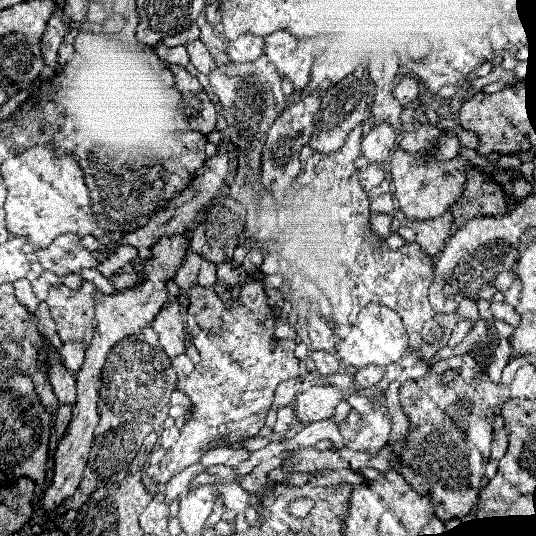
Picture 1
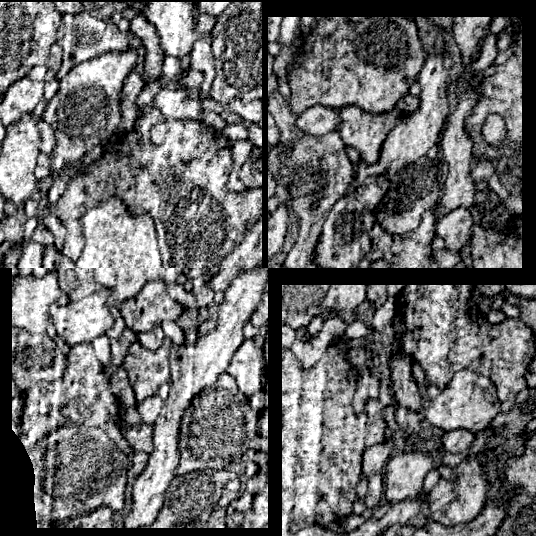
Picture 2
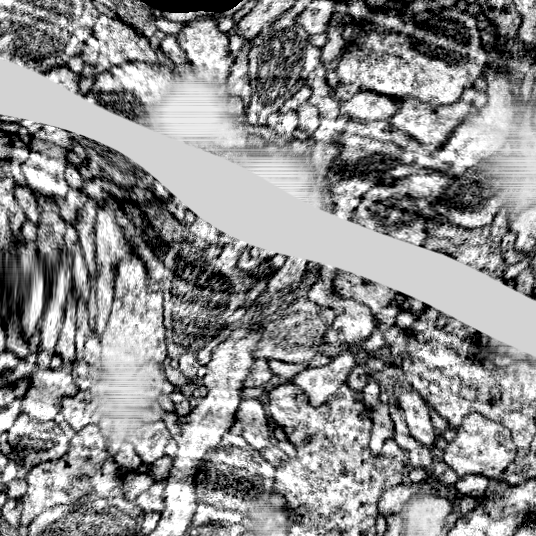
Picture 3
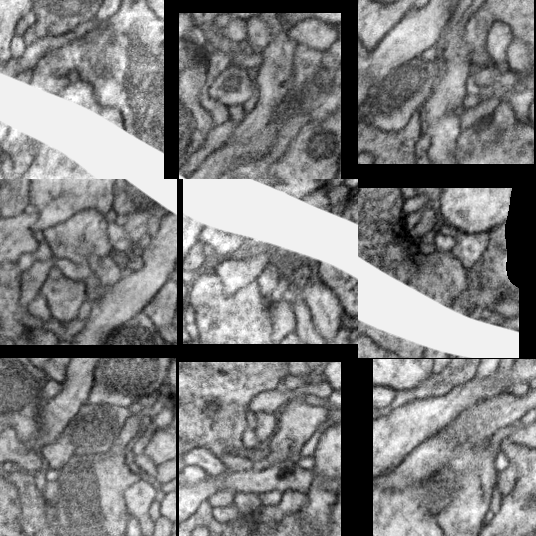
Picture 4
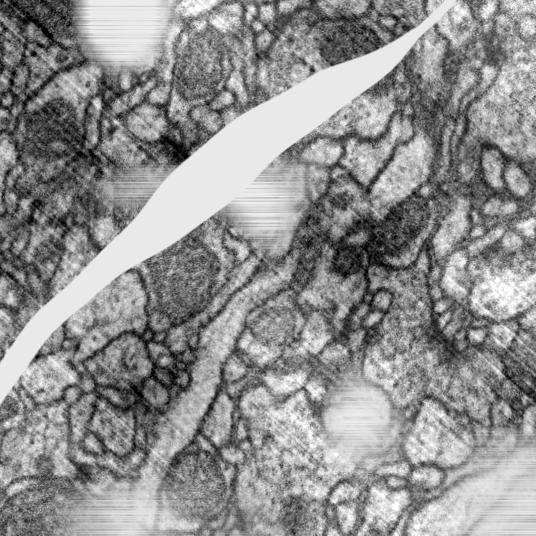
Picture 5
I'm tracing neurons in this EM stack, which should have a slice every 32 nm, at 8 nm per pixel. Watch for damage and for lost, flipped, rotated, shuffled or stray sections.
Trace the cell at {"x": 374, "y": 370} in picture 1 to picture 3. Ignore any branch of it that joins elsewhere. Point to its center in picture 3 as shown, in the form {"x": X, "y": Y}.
{"x": 474, "y": 486}

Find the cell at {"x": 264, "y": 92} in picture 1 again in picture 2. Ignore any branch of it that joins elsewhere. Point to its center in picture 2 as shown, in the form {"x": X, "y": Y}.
{"x": 324, "y": 173}

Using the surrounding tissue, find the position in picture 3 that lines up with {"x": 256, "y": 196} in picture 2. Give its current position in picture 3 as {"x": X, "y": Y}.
{"x": 265, "y": 264}

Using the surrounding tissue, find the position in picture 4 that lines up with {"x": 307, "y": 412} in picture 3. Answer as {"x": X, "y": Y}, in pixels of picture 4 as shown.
{"x": 217, "y": 301}

